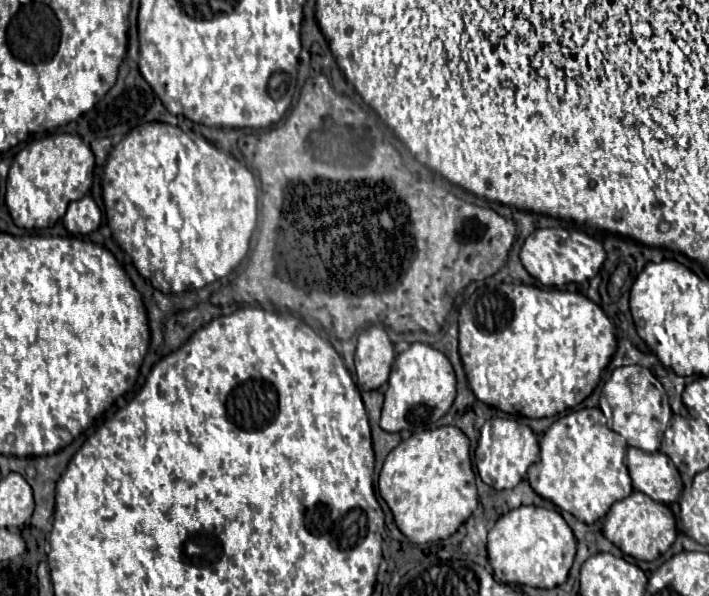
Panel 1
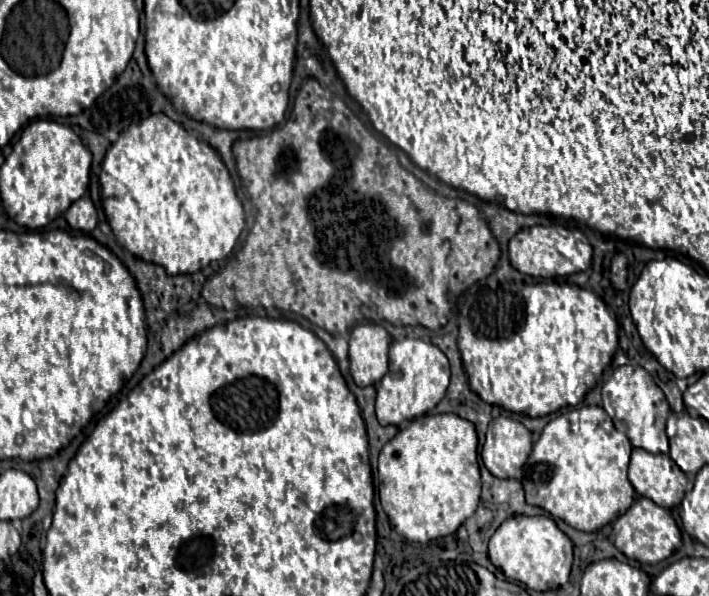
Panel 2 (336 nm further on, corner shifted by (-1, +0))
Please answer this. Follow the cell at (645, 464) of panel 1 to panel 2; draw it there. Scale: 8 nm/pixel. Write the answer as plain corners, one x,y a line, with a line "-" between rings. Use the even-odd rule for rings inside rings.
633,448
629,482
641,496
651,498
661,508
679,506
689,484
687,476
667,454
651,454
641,448

